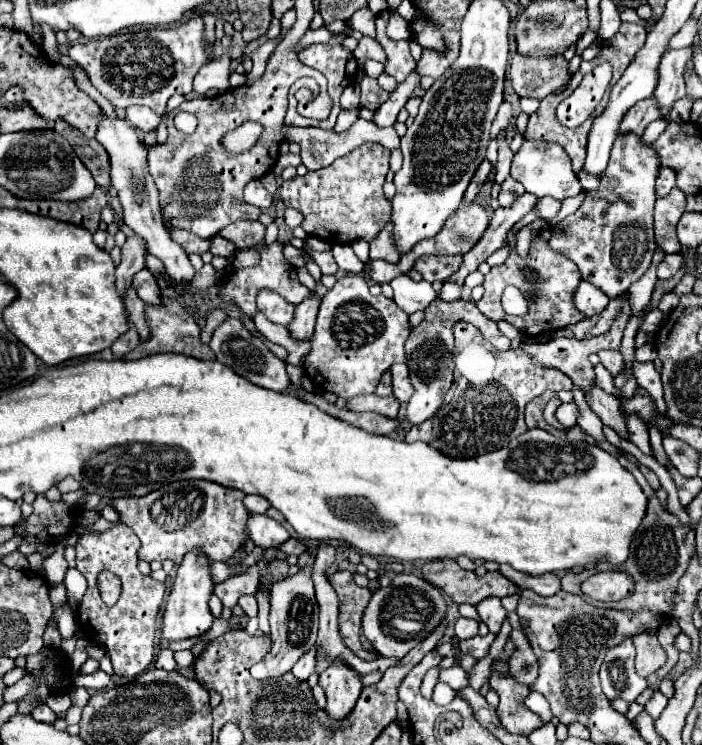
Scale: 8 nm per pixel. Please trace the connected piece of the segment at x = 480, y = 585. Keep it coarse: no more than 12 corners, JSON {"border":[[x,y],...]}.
{"border":[[430,561],[422,577],[454,603],[516,593],[498,571],[478,577],[456,561]]}

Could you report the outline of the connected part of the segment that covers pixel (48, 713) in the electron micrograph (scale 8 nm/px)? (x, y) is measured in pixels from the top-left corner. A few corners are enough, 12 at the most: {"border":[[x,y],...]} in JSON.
{"border":[[38,705],[30,715],[36,721],[54,723],[56,713],[48,705]]}

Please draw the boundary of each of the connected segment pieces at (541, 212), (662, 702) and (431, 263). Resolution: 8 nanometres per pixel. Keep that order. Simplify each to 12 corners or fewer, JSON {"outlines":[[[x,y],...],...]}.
{"outlines":[[[552,197],[536,201],[534,211],[542,221],[558,215],[562,203]],[[654,691],[652,699],[644,705],[654,719],[668,705],[668,697]],[[462,255],[420,257],[414,267],[424,281],[446,281]]]}

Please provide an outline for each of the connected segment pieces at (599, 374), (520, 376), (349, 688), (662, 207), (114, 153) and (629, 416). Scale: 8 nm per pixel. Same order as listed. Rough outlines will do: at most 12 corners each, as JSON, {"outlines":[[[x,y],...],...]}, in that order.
{"outlines":[[[596,365],[596,383],[606,393],[620,397],[614,389],[612,375],[604,365]],[[454,325],[454,383],[406,443],[476,457],[528,431],[524,407],[572,387],[522,347]],[[336,659],[318,681],[326,711],[342,721],[356,705],[362,677]],[[672,189],[654,205],[656,243],[666,253],[682,247],[676,221],[686,195]],[[104,117],[96,139],[110,155],[124,223],[172,279],[194,267],[168,237],[146,149],[128,121]],[[626,413],[628,439],[654,457],[648,427],[636,413]]]}

